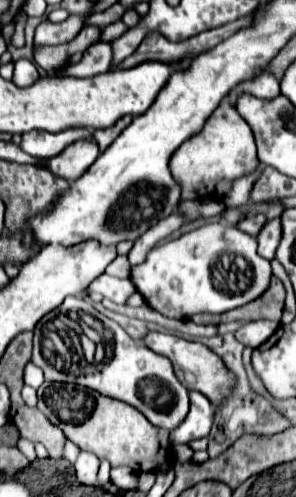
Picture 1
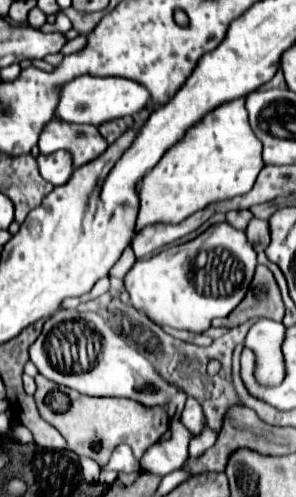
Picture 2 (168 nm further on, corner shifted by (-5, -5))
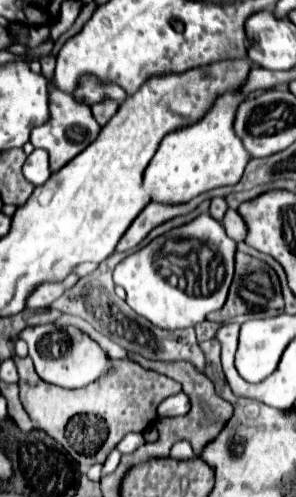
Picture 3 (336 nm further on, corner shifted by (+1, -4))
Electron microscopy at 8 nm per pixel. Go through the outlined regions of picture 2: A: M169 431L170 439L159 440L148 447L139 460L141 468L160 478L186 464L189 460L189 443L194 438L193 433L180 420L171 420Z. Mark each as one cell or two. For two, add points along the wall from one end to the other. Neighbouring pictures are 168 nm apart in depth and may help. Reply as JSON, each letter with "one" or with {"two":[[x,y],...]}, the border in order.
{"A":"one"}

